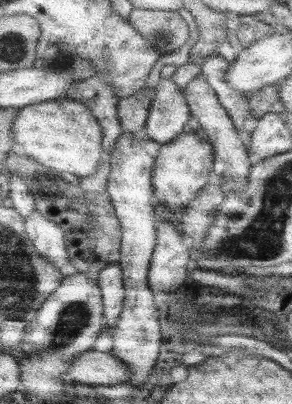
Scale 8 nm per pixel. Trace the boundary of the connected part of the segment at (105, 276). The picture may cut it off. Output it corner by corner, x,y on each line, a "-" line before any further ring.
109,263
98,272
97,286
102,294
103,326
113,328
123,310
124,280
120,264

